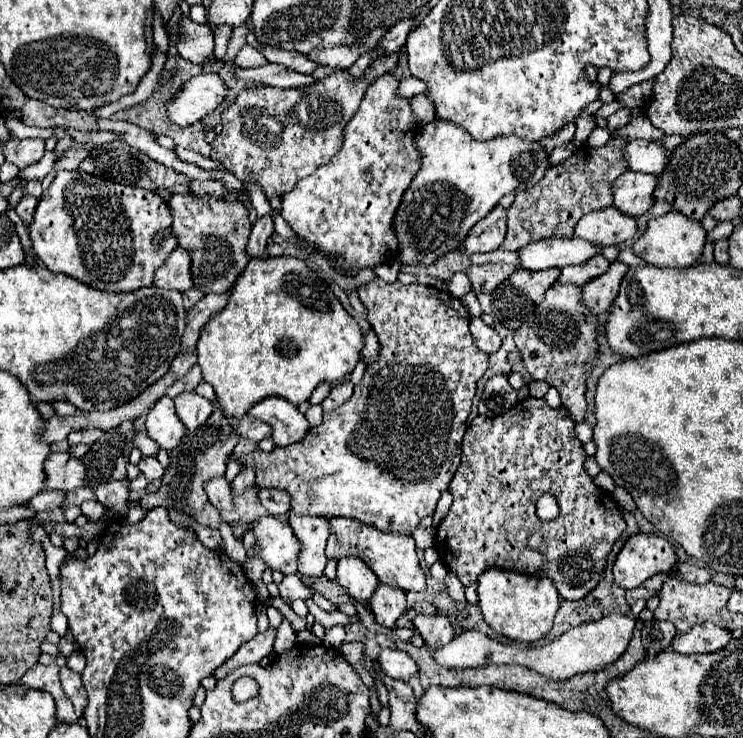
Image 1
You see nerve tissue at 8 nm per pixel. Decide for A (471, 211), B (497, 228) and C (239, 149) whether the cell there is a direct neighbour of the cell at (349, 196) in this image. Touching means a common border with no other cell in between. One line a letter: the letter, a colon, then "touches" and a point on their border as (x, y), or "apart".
A: touches (405, 191)
B: apart
C: touches (342, 136)

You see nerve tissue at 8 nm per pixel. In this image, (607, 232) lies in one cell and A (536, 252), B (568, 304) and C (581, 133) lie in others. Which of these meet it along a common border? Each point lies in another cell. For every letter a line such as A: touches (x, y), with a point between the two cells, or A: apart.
A: touches (588, 241)
B: apart
C: apart

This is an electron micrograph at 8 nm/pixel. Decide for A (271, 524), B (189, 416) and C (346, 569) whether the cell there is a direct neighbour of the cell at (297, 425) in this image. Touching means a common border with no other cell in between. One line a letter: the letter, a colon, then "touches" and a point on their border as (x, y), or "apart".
A: apart
B: apart
C: apart

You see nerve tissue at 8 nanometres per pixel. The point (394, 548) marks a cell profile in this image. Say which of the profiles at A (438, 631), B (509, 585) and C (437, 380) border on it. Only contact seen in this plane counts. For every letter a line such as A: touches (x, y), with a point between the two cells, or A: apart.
A: apart
B: apart
C: touches (371, 525)

